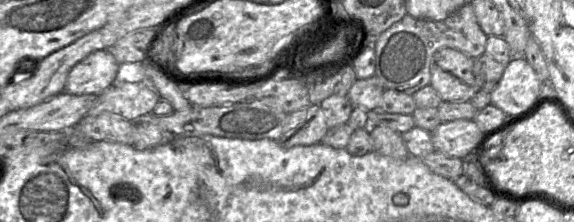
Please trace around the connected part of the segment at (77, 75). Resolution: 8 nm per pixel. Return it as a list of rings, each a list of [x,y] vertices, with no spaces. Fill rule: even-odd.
[[[98,50],[76,64],[68,74],[64,92],[101,94],[115,81],[120,64],[108,50]]]

